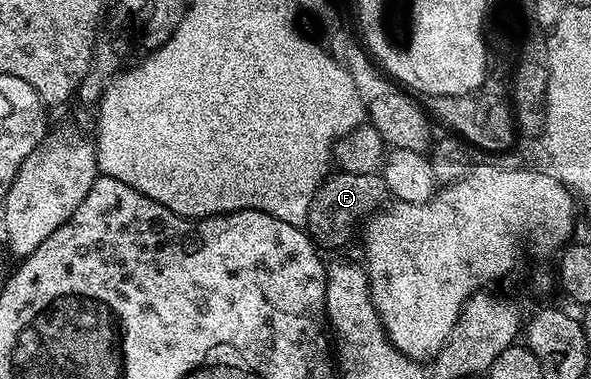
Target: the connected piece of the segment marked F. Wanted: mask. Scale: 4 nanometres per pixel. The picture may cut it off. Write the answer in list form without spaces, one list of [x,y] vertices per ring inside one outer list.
[[[334,171],[327,176],[319,189],[312,195],[310,210],[306,216],[305,228],[315,245],[326,249],[338,249],[350,240],[355,240],[354,225],[374,216],[388,201],[386,181],[377,172],[370,174],[350,174]]]

